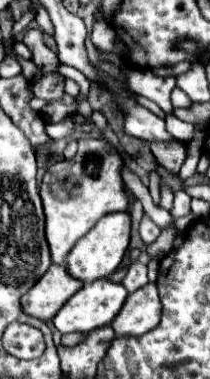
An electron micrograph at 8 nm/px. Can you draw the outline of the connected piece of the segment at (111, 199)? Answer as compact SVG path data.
M78 139L78 153L72 159L70 173L76 177L78 193L70 197L58 197L50 191L50 183L56 181L52 175L46 175L40 185L40 197L46 215L46 241L50 247L52 263L62 265L74 243L86 235L98 219L108 213L124 211L128 205L126 187L120 177L120 167L124 165L120 153L106 139Z

